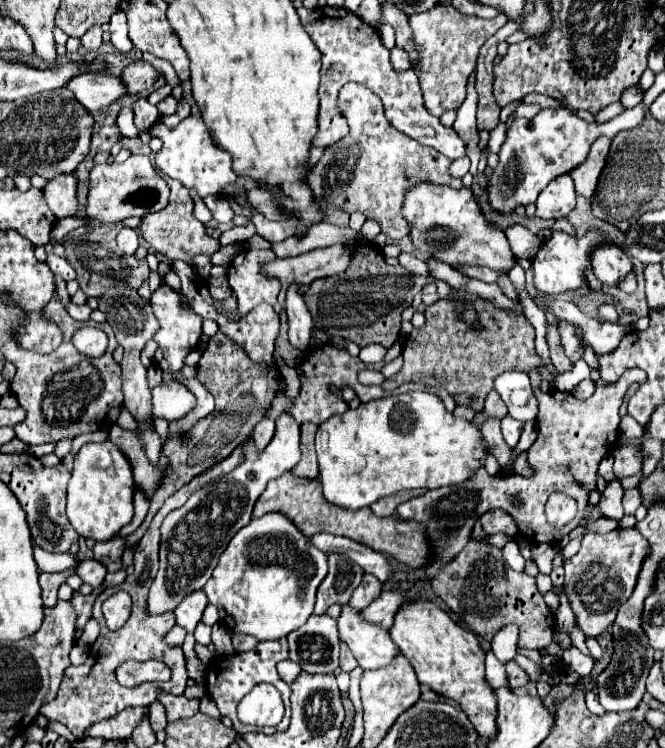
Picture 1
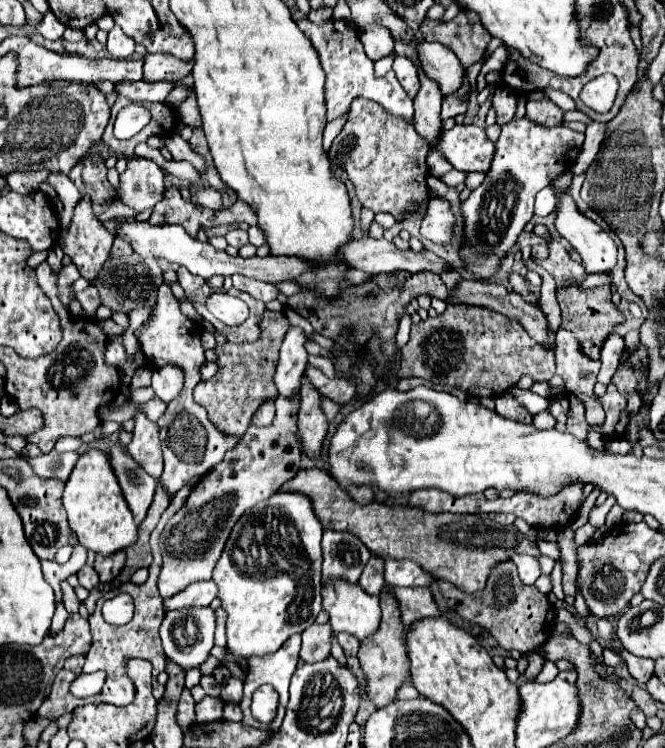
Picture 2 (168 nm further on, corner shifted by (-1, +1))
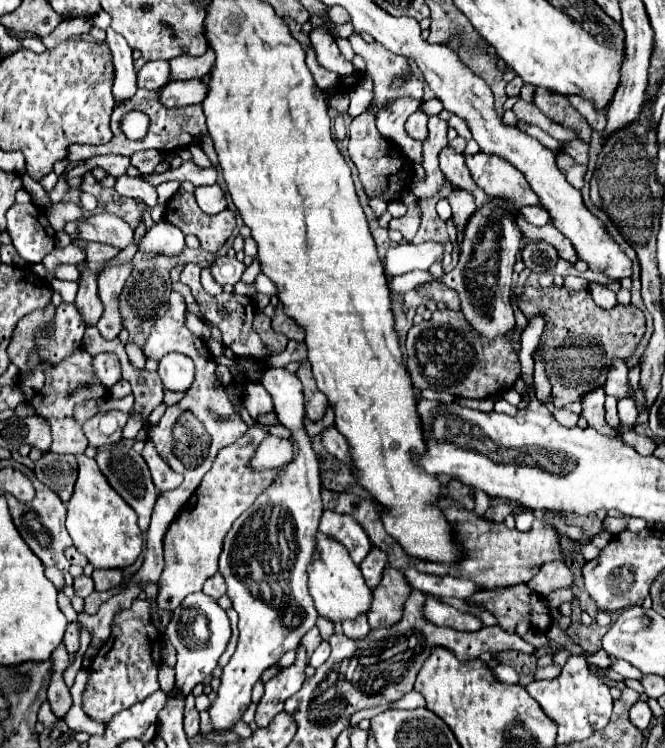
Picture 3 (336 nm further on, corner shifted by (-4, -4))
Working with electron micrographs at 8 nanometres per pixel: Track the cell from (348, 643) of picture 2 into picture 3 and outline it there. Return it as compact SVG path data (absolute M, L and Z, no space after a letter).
M359 616L359 620L353 620L353 622L347 622L343 624L343 632L345 636L353 638L353 640L361 640L369 634L369 626L367 626L367 618L365 616Z

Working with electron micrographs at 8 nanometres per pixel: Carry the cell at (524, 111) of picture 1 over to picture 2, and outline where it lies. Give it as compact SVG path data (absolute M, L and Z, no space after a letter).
M550 99L528 101L528 105L526 105L526 117L540 123L540 125L546 125L546 127L560 125L562 115L564 115L564 111L560 107L556 107Z

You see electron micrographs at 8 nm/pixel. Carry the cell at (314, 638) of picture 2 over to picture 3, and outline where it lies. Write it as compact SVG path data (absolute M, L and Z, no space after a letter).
M323 640L323 642L317 646L317 650L313 652L313 656L311 656L311 662L309 662L309 664L311 664L313 668L319 668L327 658L329 658L329 642L325 642L325 640Z

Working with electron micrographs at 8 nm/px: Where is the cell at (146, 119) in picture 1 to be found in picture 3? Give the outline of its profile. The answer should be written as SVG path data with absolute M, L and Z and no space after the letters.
M139 92L135 96L135 106L139 106L139 110L143 110L149 118L151 118L151 128L147 132L147 136L141 142L115 142L115 146L95 146L89 148L89 152L85 152L85 156L95 156L95 154L123 154L123 156L131 156L133 152L139 150L147 150L147 148L155 148L159 152L173 152L179 150L183 146L189 144L199 144L203 134L205 134L205 116L201 110L201 104L197 106L185 106L185 108L165 108L155 94L151 92Z

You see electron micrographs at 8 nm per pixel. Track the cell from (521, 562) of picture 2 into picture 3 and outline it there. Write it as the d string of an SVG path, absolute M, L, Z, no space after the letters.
M553 560L543 564L537 574L527 582L527 586L537 592L539 596L547 596L549 592L561 588L561 586L569 586L573 580L569 568L565 566L565 562L561 560Z

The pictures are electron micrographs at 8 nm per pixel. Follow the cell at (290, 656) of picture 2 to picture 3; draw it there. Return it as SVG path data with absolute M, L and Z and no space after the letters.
M299 644L295 662L287 668L281 668L277 676L265 682L265 694L261 696L255 712L257 726L267 726L283 710L283 702L301 688L305 680L303 672L305 666L307 666L307 650L303 644Z

